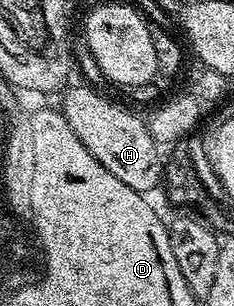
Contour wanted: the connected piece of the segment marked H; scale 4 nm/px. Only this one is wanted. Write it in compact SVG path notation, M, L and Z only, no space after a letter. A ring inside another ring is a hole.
M73 86L61 95L60 112L64 120L68 120L68 128L76 132L76 140L80 140L80 144L84 144L116 180L128 184L128 188L139 192L158 188L164 178L164 154L158 151L160 144L150 134L149 125L120 103L86 86Z

